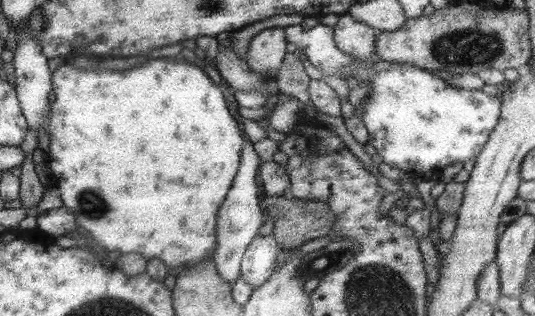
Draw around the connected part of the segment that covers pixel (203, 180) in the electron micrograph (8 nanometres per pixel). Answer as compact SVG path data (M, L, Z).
M178 55L178 62L176 60L150 60L144 66L138 66L132 70L122 70L122 72L108 72L108 70L106 72L98 72L98 70L82 72L82 69L78 70L76 66L64 63L53 72L53 93L56 99L52 103L52 120L48 121L48 130L50 130L49 166L52 176L57 181L56 187L60 191L61 200L66 208L70 208L72 214L76 214L80 228L84 228L90 238L104 250L116 250L120 254L138 252L146 261L152 260L152 258L160 260L169 270L178 268L178 266L194 268L206 258L212 257L216 242L216 212L232 184L242 150L240 130L236 126L236 120L228 112L228 106L222 98L220 88L214 86L206 78L206 74L200 68L196 68L196 64L187 62L180 56Z

